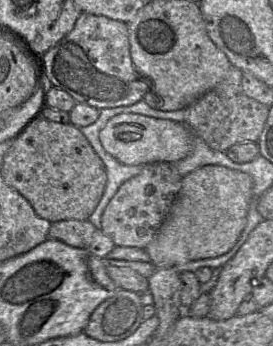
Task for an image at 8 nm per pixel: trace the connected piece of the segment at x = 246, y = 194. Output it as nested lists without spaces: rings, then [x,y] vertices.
[[[204,166],[183,178],[181,189],[158,232],[145,248],[156,268],[217,258],[229,252],[246,224],[253,198],[253,180],[242,171]]]

